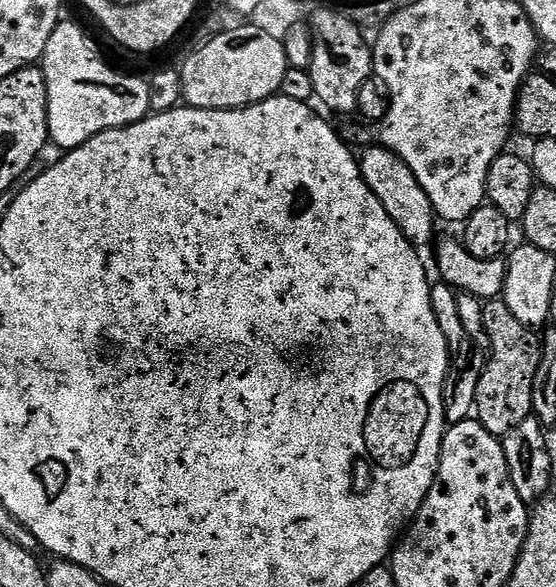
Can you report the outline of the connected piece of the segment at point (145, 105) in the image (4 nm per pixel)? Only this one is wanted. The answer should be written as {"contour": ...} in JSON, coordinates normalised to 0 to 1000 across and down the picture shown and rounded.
{"contour":[[[108,36],[95,61],[88,61],[88,75],[74,101],[74,118],[85,145],[85,225],[90,240],[101,242],[113,259],[137,256],[140,249],[191,221],[237,215],[273,193],[270,138],[263,131],[241,133],[236,126],[205,119],[171,87],[162,61],[138,39],[121,36]]]}

